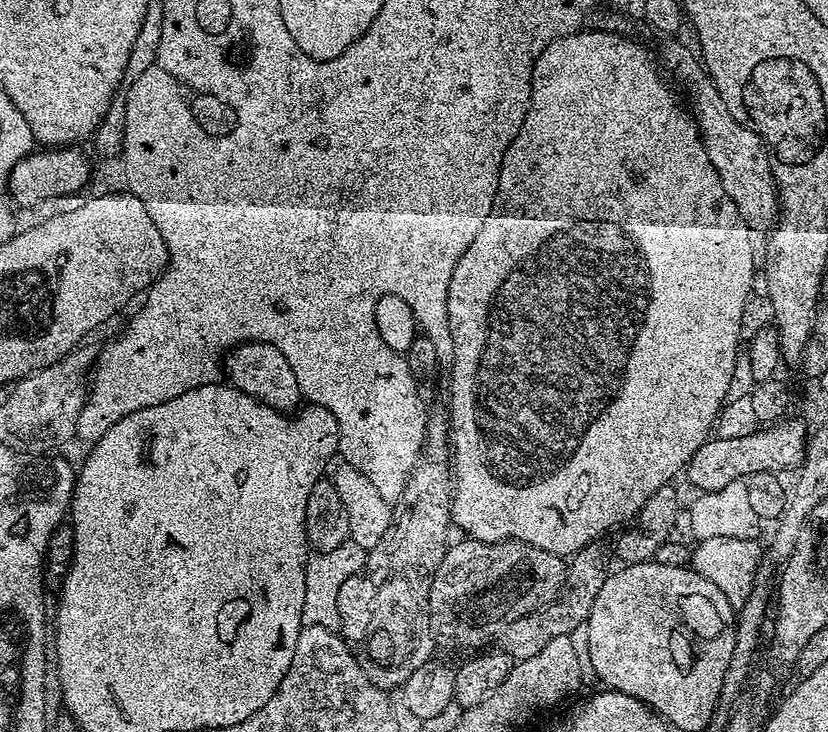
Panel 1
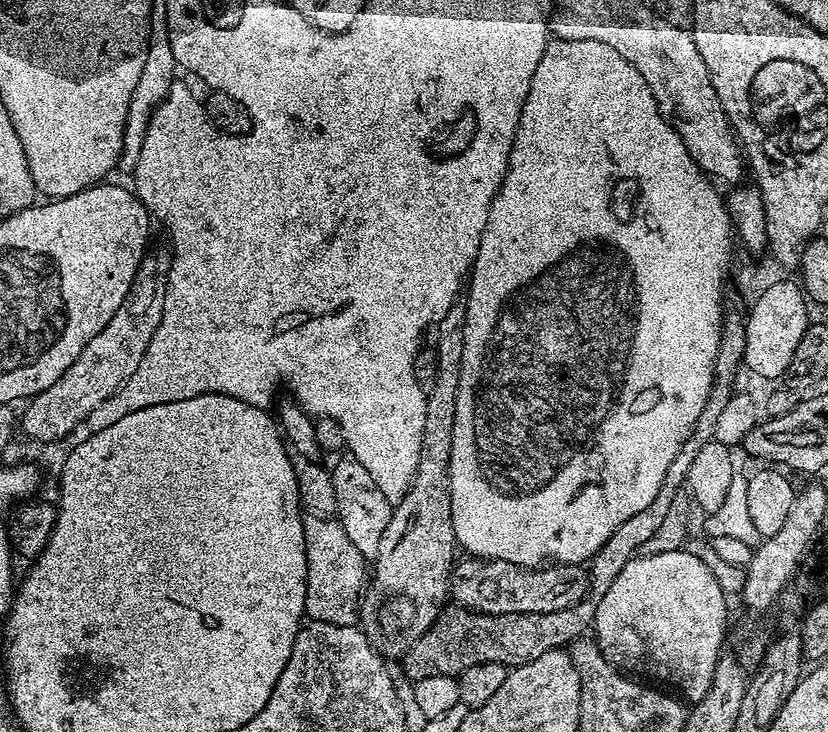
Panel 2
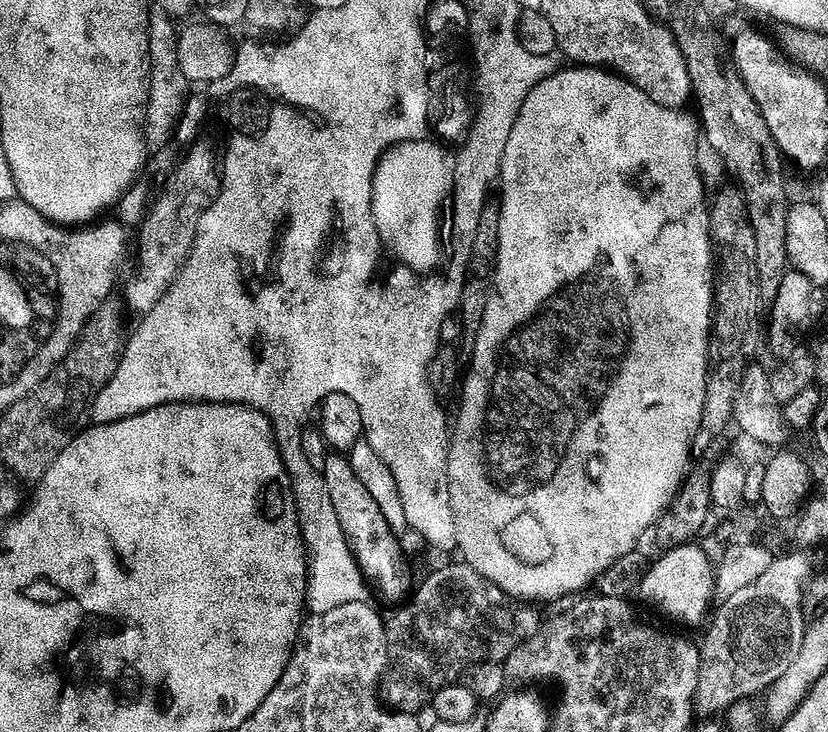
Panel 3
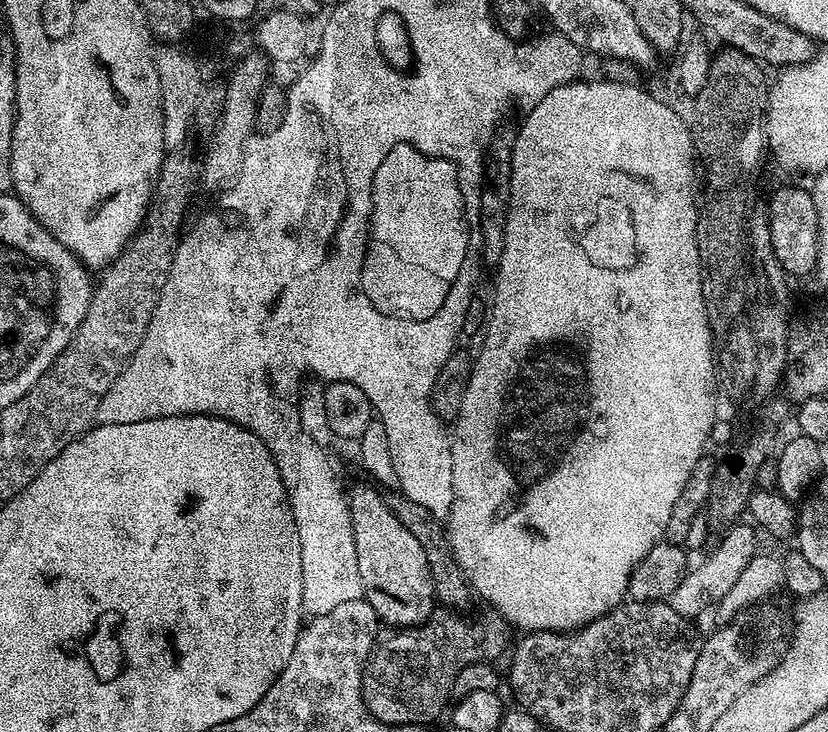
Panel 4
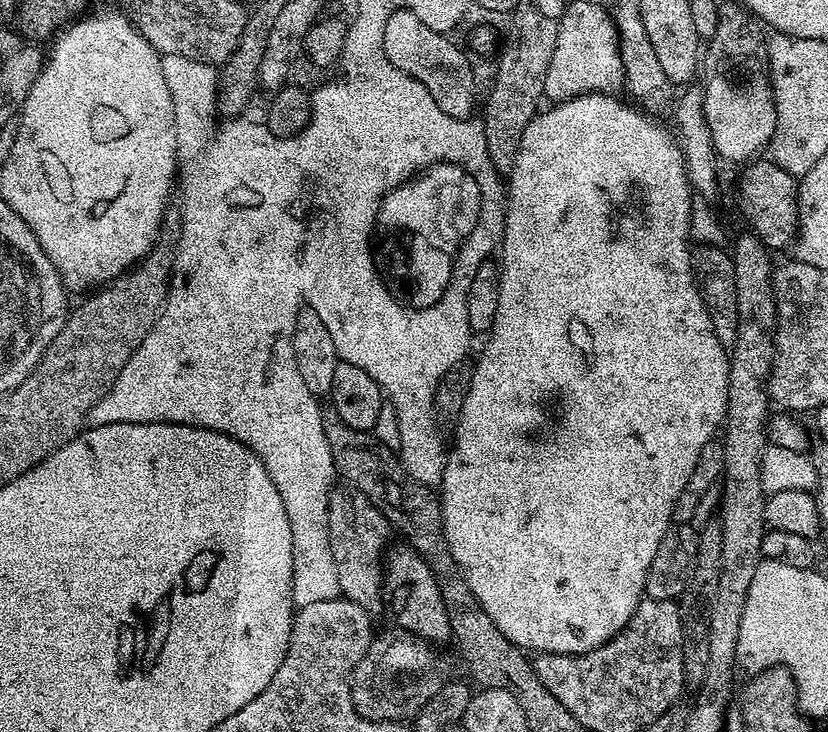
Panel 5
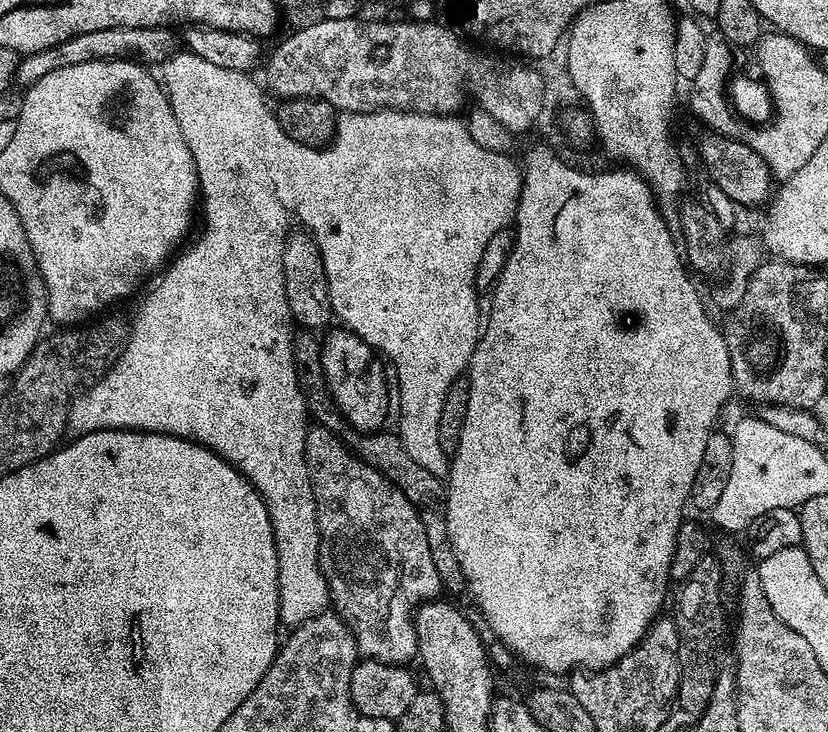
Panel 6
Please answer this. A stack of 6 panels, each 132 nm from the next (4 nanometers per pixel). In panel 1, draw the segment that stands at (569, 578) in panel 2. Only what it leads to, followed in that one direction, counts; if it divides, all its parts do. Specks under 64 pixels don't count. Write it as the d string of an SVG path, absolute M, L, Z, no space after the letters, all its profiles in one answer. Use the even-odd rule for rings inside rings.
M464 538L461 541L461 544L453 543L449 547L430 586L428 603L430 626L443 643L445 640L446 643L457 644L460 648L472 648L468 650L478 650L483 646L491 645L488 643L495 636L497 639L504 628L510 626L510 622L551 604L562 590L565 557L555 556L554 553L546 550L538 550L538 546L530 546L521 540L503 540L497 544L471 538Z

